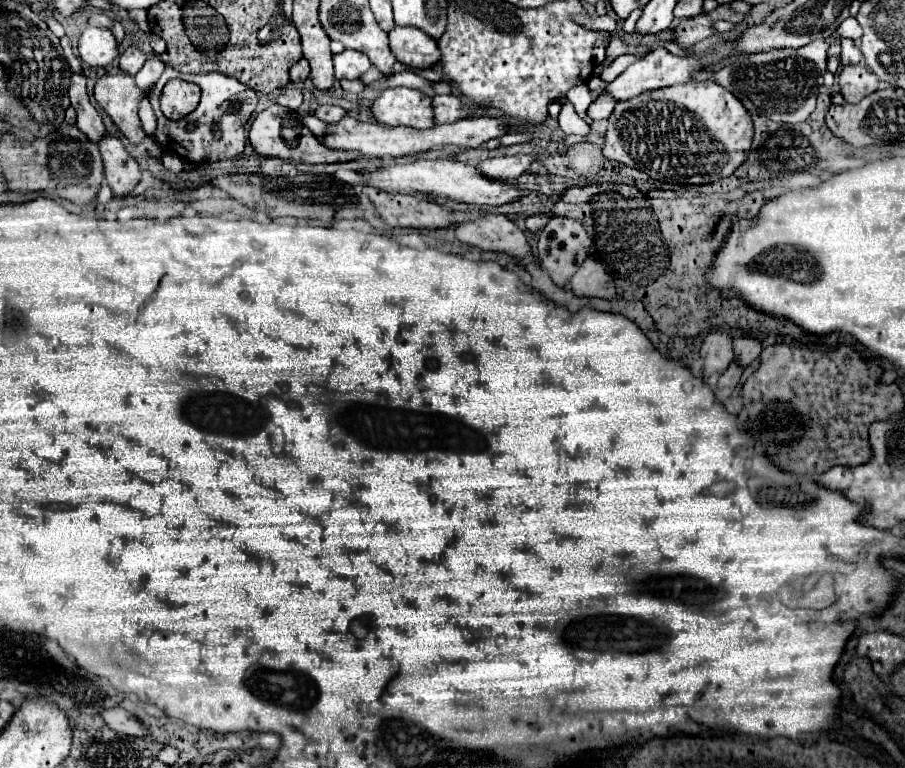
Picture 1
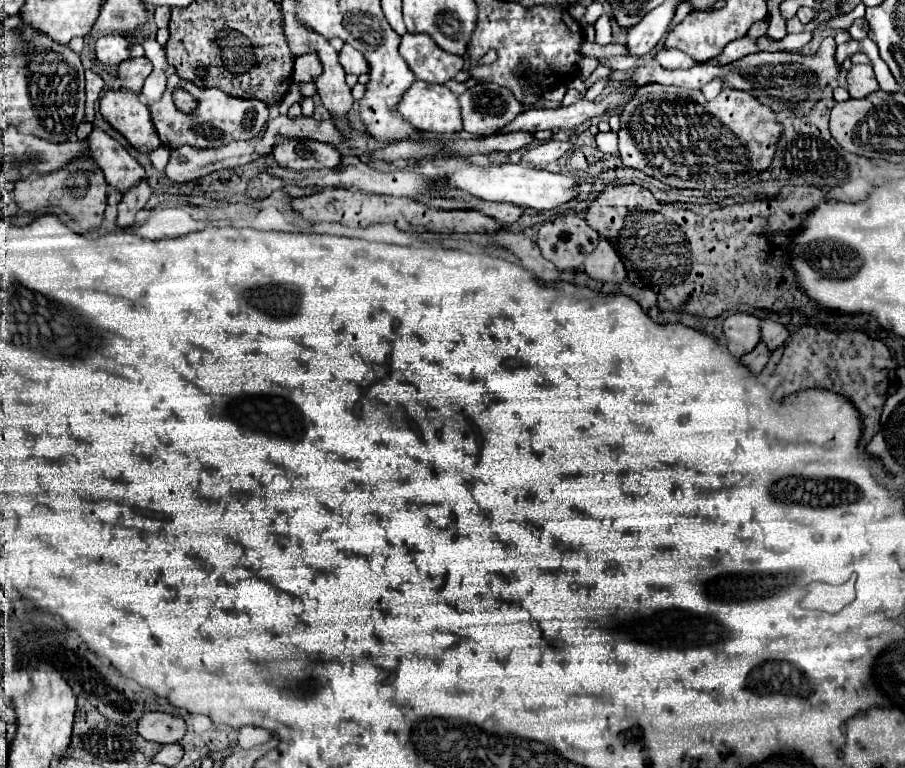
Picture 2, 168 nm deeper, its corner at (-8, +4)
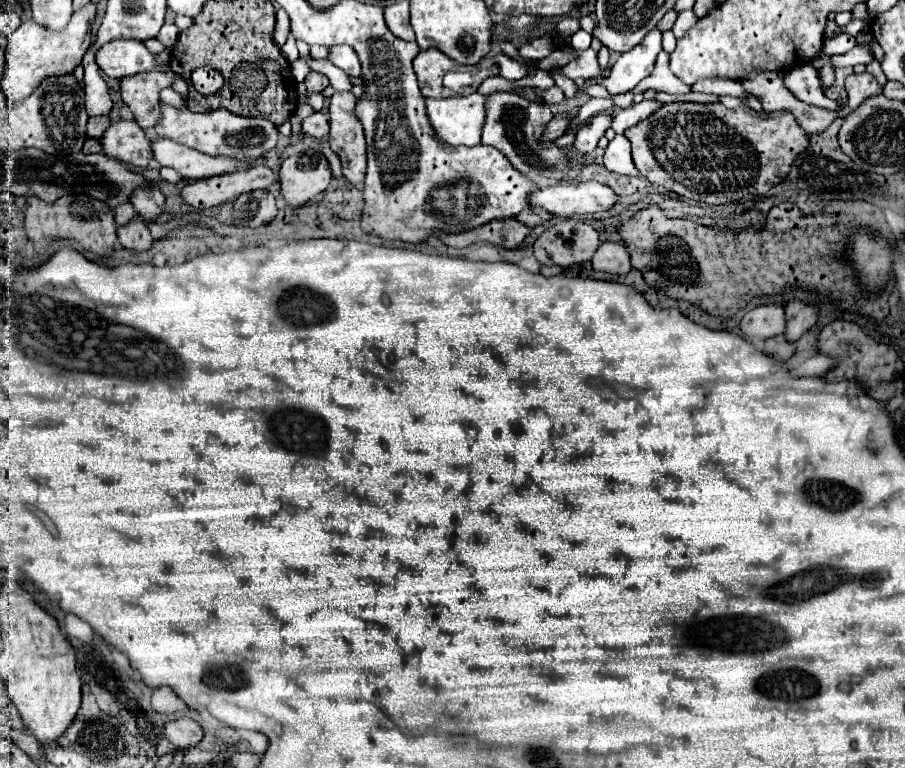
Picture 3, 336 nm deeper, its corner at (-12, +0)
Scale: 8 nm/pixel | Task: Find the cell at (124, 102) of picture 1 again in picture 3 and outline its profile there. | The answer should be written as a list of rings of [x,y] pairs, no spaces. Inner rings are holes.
[[[116,118],[102,134],[100,142],[108,156],[130,162],[132,166],[144,168],[152,160],[152,140],[146,136],[144,128],[140,128],[136,120]]]

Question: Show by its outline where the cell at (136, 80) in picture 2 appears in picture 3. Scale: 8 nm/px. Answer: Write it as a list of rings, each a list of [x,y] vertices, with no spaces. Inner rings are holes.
[[[150,70],[150,72],[140,72],[134,76],[126,76],[122,78],[120,84],[120,92],[122,92],[122,100],[130,106],[136,122],[142,128],[154,126],[158,116],[158,92],[166,86],[172,84],[174,74],[172,72],[158,72],[158,70]]]

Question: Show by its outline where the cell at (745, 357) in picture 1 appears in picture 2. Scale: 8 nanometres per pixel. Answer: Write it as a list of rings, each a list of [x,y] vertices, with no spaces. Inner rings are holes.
[[[774,320],[762,322],[762,340],[768,344],[770,350],[776,350],[778,346],[782,346],[786,338],[788,338],[788,330],[784,324],[774,322]]]

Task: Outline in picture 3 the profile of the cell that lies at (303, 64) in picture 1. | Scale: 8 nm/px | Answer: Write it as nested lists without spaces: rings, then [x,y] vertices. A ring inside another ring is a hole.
[[[308,72],[304,84],[306,84],[308,92],[322,92],[328,86],[328,78],[320,72]]]

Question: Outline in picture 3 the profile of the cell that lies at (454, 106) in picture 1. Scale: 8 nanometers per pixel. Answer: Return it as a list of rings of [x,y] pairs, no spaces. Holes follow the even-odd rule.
[[[494,92],[486,96],[484,108],[486,108],[486,118],[482,126],[482,144],[488,144],[500,150],[516,170],[530,172],[532,168],[554,168],[554,170],[566,168],[568,164],[566,152],[556,148],[554,142],[544,144],[540,140],[542,130],[554,118],[554,114],[546,104],[528,102],[516,92]]]

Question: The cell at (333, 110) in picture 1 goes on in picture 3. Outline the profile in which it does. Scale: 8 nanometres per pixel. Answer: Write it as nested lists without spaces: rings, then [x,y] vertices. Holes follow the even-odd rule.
[[[314,112],[312,116],[302,120],[304,134],[314,136],[314,138],[326,138],[328,136],[328,128],[330,128],[330,124],[328,124],[328,120],[326,120],[326,116],[322,112]]]

